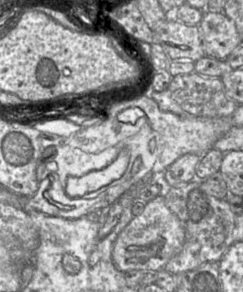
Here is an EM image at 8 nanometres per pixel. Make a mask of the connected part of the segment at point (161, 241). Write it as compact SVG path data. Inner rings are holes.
M159 195L145 204L140 215L134 216L118 235L112 250L112 261L121 272L139 270L155 272L164 269L167 262L183 248L185 231L179 219Z

